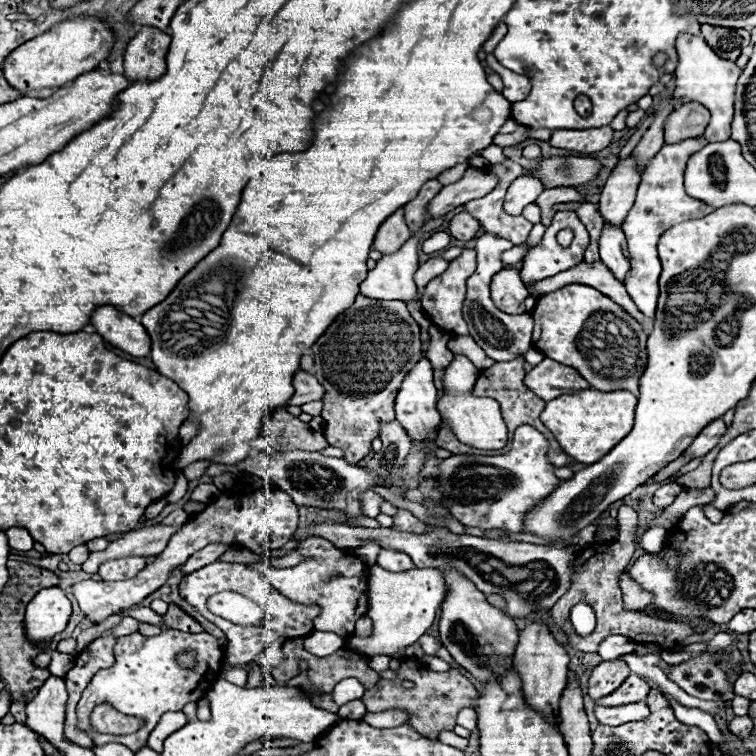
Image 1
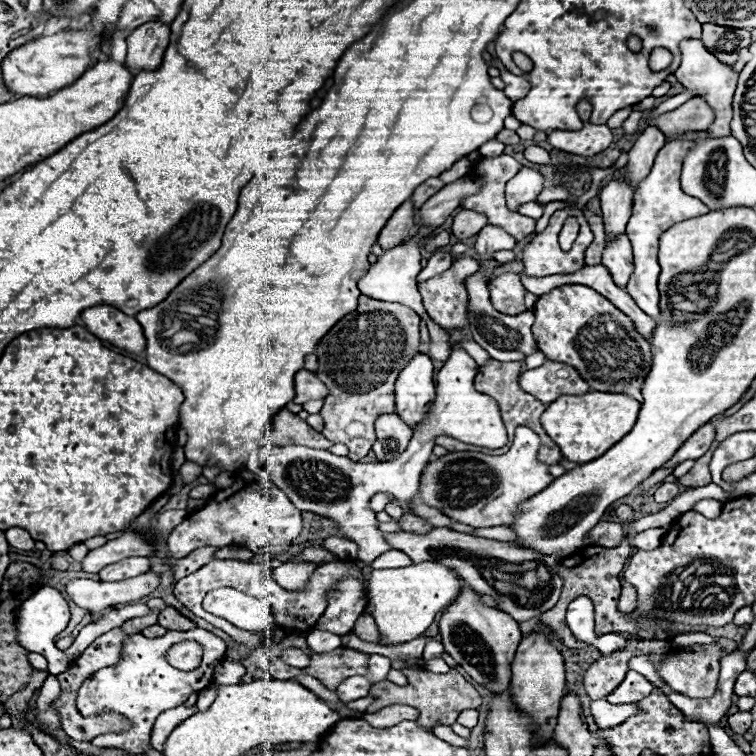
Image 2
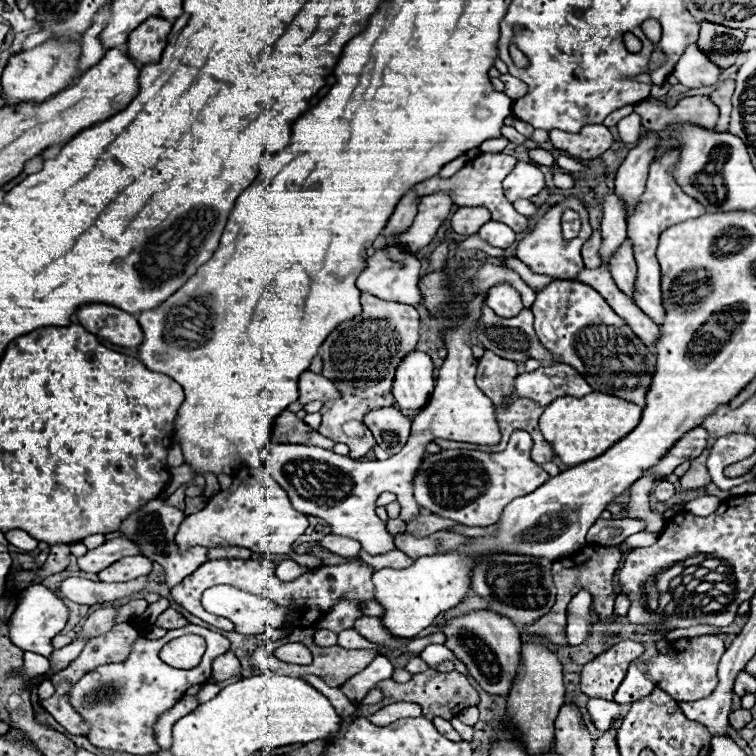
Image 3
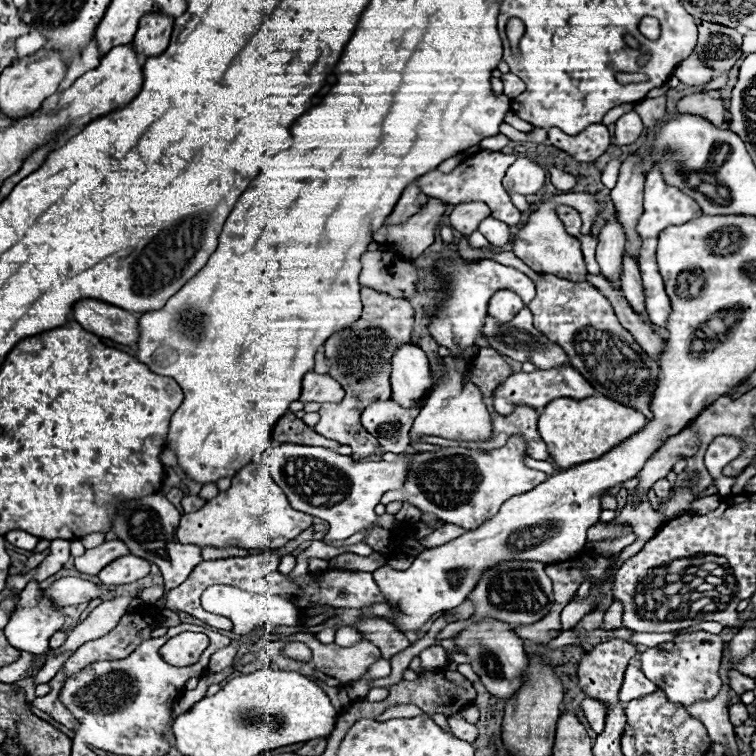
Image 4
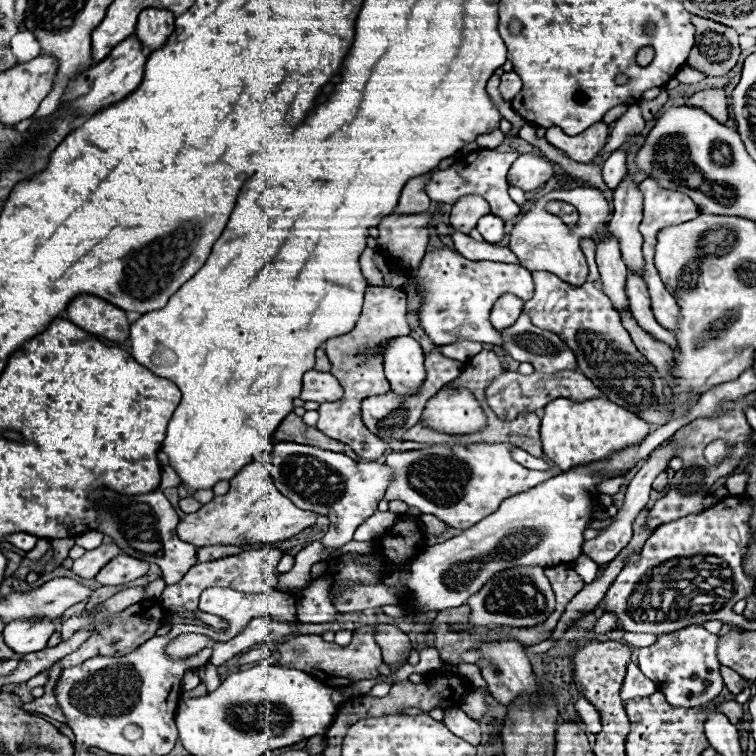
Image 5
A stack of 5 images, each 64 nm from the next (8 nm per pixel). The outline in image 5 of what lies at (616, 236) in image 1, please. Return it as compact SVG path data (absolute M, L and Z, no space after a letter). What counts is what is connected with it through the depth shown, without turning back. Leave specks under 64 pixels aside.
M632 272L628 274L628 282L626 282L626 292L630 298L630 312L634 316L634 320L638 322L640 328L644 328L646 332L650 332L656 340L668 344L674 352L678 352L678 342L674 332L662 328L654 314L652 314L652 306L650 306L650 294L648 294L648 286L640 276L634 276Z

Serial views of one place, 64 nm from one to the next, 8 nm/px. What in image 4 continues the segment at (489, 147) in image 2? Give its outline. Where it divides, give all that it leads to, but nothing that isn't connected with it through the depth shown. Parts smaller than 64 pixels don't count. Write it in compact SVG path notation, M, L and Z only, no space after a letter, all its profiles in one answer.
M496 134L496 136L488 136L480 140L482 150L502 150L506 144L508 144L508 138L504 134Z

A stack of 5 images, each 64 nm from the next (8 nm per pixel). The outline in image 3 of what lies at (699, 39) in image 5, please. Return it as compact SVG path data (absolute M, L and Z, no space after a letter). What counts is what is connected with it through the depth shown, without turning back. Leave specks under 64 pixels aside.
M702 22L700 26L700 38L698 38L698 48L714 62L718 68L730 68L738 54L742 52L746 34L736 28L728 28L722 24L712 24L712 22Z

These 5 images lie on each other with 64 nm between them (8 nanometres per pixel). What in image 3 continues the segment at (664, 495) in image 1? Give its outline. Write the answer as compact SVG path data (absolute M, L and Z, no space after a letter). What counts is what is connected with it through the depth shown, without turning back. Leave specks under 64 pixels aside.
M658 480L658 482L654 484L654 494L656 494L656 498L658 498L660 502L664 502L664 500L668 500L668 498L674 496L674 484L670 484L670 482L666 482L666 480Z

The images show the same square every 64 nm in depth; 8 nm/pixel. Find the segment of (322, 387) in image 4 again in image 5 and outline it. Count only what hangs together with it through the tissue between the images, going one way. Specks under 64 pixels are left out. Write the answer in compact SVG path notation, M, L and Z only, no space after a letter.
M310 370L304 374L304 388L300 398L304 402L330 402L330 400L338 400L342 398L342 386L338 384L338 380L330 374L330 372L318 372L318 370Z

